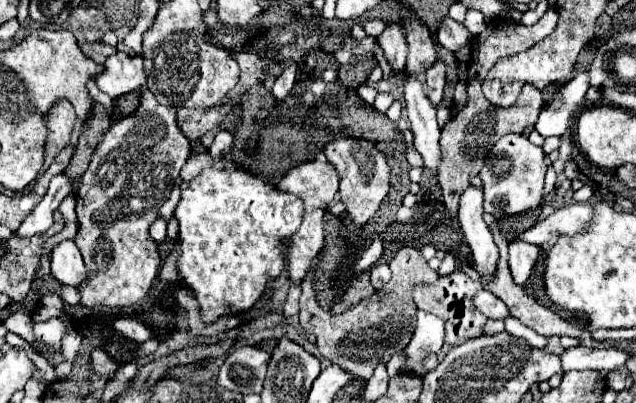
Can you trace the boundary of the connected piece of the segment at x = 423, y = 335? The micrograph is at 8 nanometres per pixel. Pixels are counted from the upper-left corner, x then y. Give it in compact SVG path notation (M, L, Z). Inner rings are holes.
M418 311L418 315L422 315L422 317L416 319L416 331L412 335L412 341L406 347L408 363L406 363L404 371L424 375L426 371L422 369L422 359L428 353L438 353L442 349L444 327L442 327L442 321L430 313Z

